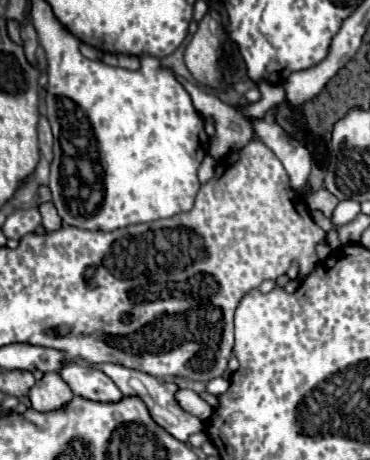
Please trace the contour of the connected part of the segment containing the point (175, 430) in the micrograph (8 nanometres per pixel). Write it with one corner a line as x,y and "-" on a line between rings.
91,364
91,368
97,368
101,372
105,372
115,384
117,388
123,392
123,396
137,396
145,402
151,418
163,428
167,430
173,438
181,440
181,442
187,442
187,438
191,434
197,434
197,432
203,432
203,422
199,418
195,418
193,414
185,412
179,402
175,400
175,392
179,390
179,386
171,380
163,380
163,378
155,378
151,374
145,374
145,372
139,372
139,370
131,370
131,368
125,368
121,364

